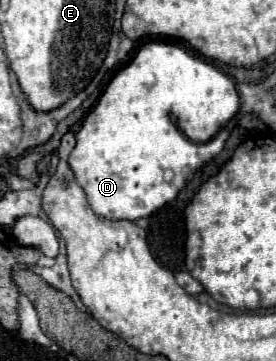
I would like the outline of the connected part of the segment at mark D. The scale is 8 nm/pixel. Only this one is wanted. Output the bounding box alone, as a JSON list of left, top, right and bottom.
[67,42,239,222]

